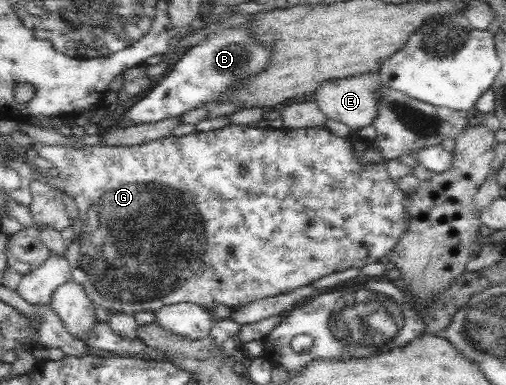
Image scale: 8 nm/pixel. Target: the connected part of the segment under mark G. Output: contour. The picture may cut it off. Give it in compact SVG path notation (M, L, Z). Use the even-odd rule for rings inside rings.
M224 126L221 129L217 129L215 131L207 131L207 133L189 133L189 135L183 135L183 137L173 137L173 136L165 136L160 139L147 142L141 145L133 145L133 146L101 146L100 144L93 146L67 146L66 144L57 144L57 145L33 145L31 148L32 154L39 155L44 157L45 159L49 159L51 161L52 167L58 171L58 174L53 177L49 175L47 172L38 173L36 171L32 171L29 168L24 168L22 170L22 178L26 181L26 183L31 183L33 180L40 181L41 183L46 183L55 190L57 193L66 195L75 201L75 207L77 207L77 211L79 213L79 218L74 225L74 239L73 243L67 244L68 249L66 253L66 260L69 262L69 265L72 269L72 278L73 281L81 284L83 286L86 298L91 302L91 305L94 307L95 318L97 321L101 319L104 321L106 319L106 315L109 313L122 313L123 315L132 315L135 317L137 313L141 313L141 311L152 311L155 312L157 309L161 309L163 306L171 306L177 303L183 302L193 302L201 305L201 307L205 308L207 311L212 311L212 309L219 305L219 303L225 303L230 308L234 308L235 306L247 305L252 301L257 301L258 299L263 299L266 297L271 297L280 293L287 293L288 291L293 291L298 287L303 287L305 285L310 285L313 282L317 281L320 277L324 275L329 275L341 270L346 270L349 268L357 268L359 269L361 266L371 263L371 261L378 261L383 256L387 255L388 251L392 249L393 246L399 242L401 232L404 230L404 227L408 225L408 215L405 213L405 204L403 204L403 195L395 189L395 183L389 179L387 172L385 171L385 159L383 155L380 154L379 147L375 147L371 141L365 145L363 143L363 139L360 137L351 137L351 143L347 141L347 139L339 139L339 137L335 137L335 135L326 127L305 127L303 129L254 129L247 126ZM363 157L367 157L367 179L345 179L345 177L357 177L357 175L363 175L359 169L363 169L363 167L359 167L361 165L361 161L363 161Z

